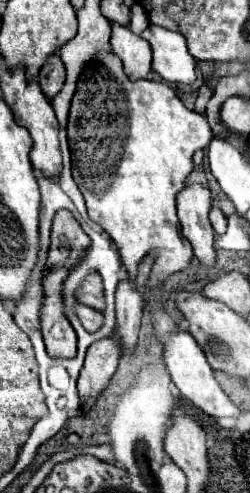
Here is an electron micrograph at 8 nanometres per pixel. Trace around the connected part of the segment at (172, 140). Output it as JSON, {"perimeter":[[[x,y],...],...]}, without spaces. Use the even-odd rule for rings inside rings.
{"perimeter":[[[100,52],[94,56],[94,62],[84,66],[78,78],[78,86],[70,102],[66,132],[72,152],[72,176],[84,194],[88,216],[110,234],[118,246],[124,266],[128,268],[128,274],[136,276],[136,264],[142,260],[142,256],[152,250],[158,252],[150,276],[152,280],[148,282],[146,290],[146,300],[156,302],[164,278],[176,270],[188,268],[192,258],[192,246],[182,236],[176,216],[176,194],[180,188],[184,188],[184,180],[194,168],[194,152],[212,140],[212,130],[206,116],[188,110],[176,92],[164,82],[132,82],[124,74],[120,58],[114,52]]]}

